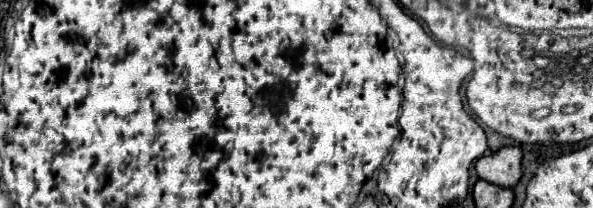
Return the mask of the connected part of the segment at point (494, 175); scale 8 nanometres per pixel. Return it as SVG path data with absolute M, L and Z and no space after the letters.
M505 146L489 156L477 160L475 170L481 180L497 186L515 186L521 178L523 152L517 146Z

